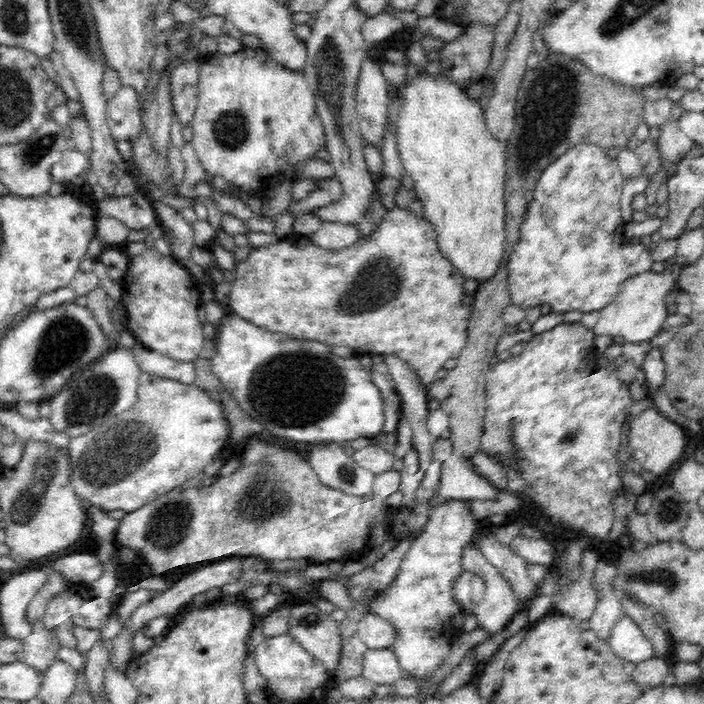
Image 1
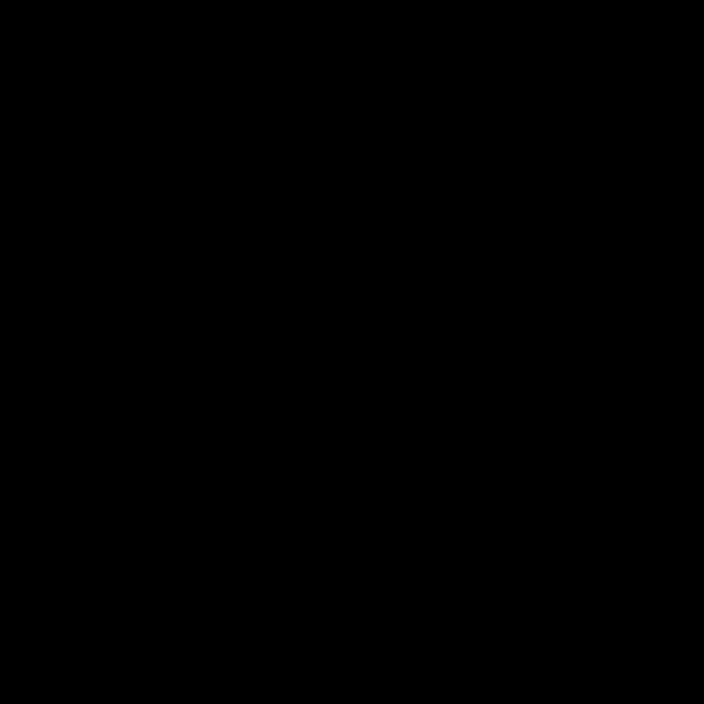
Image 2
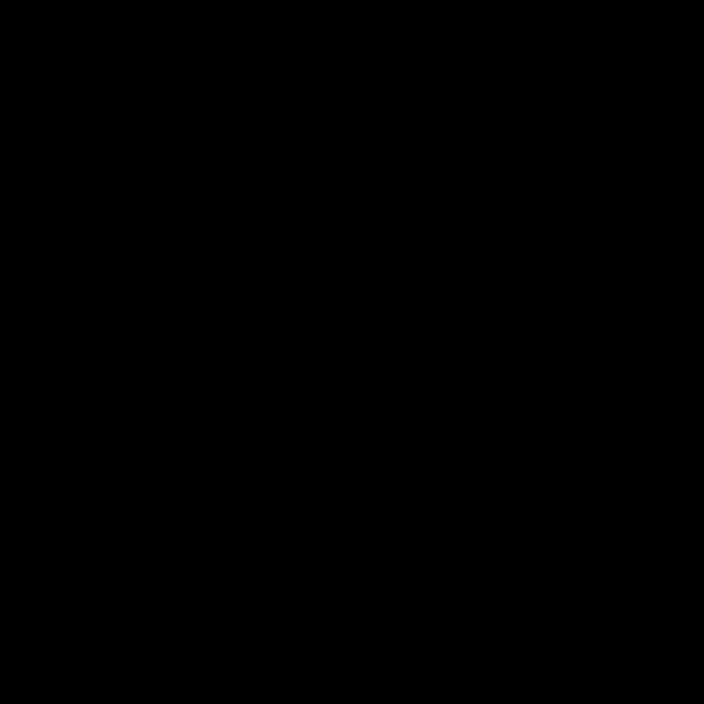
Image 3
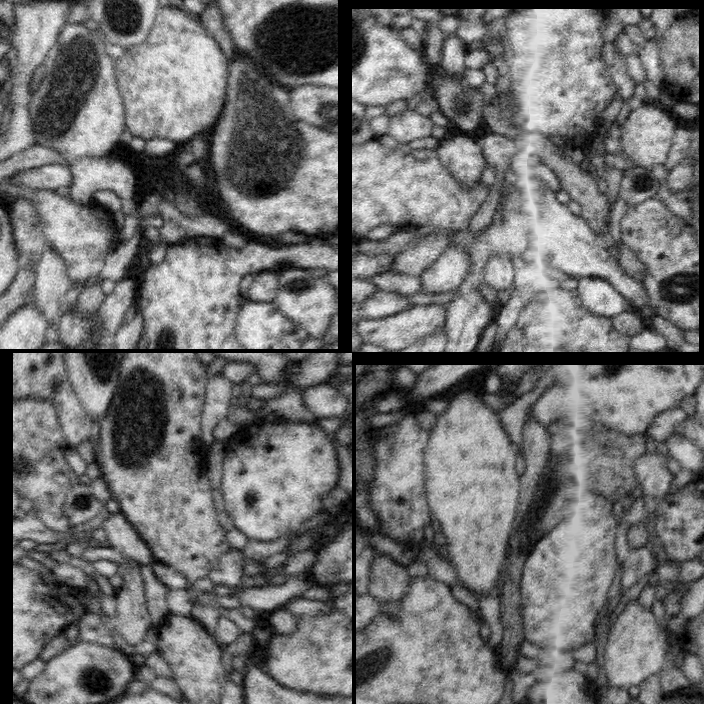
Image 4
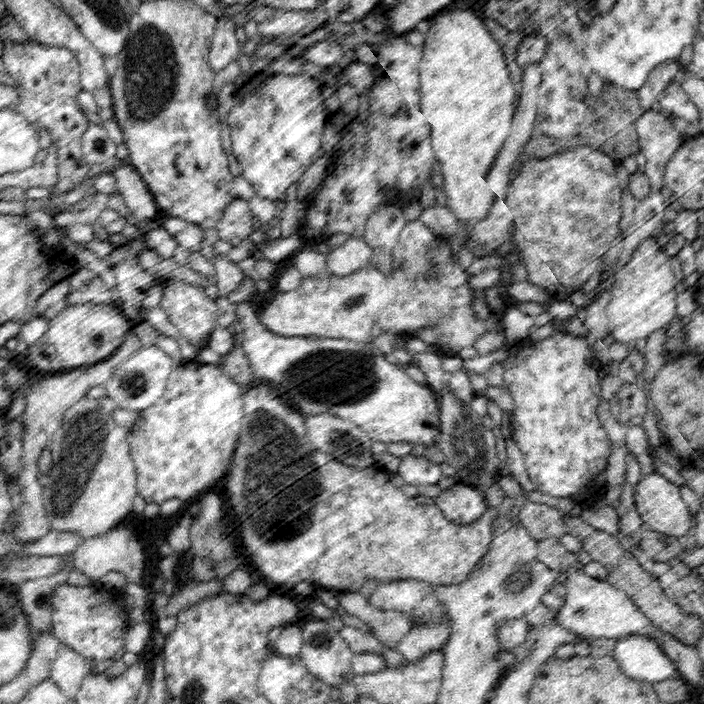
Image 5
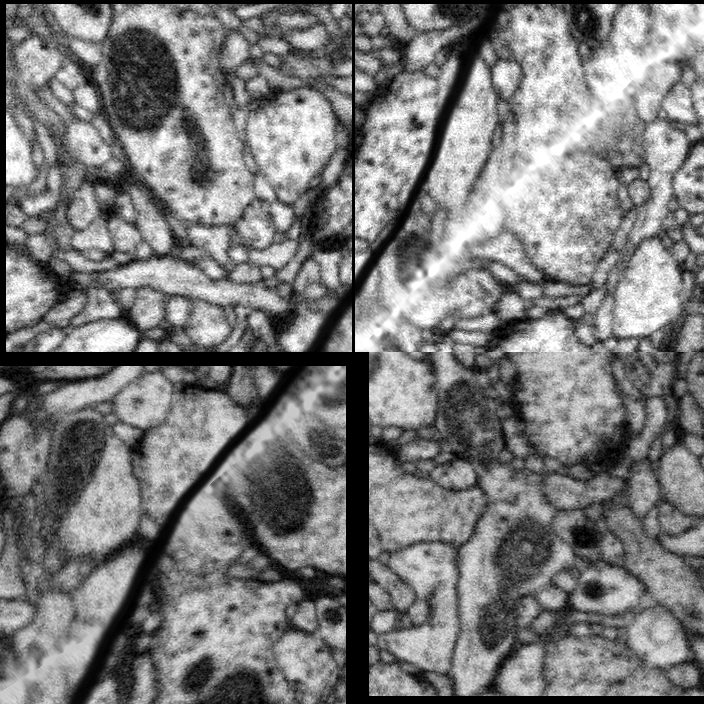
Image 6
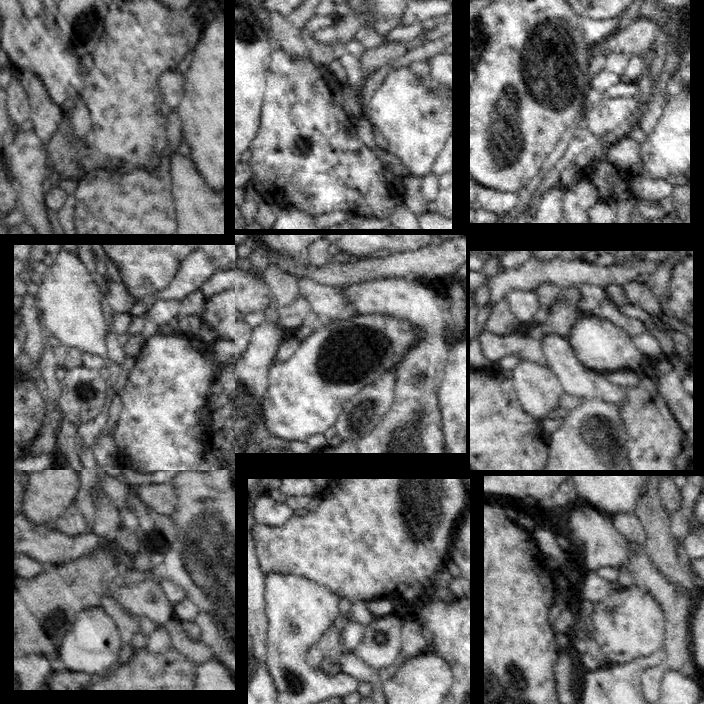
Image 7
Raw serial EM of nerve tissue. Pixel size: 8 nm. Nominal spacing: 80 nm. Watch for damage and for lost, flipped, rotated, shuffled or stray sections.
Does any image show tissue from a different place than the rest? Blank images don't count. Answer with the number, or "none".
none

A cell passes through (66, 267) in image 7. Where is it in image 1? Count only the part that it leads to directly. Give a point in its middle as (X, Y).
(637, 311)

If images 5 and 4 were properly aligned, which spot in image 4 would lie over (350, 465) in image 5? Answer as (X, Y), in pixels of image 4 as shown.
(332, 129)

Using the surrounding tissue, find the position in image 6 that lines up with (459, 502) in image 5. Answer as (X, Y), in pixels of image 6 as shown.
(456, 470)

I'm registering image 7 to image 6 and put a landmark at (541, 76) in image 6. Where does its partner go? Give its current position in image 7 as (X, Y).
(136, 75)

